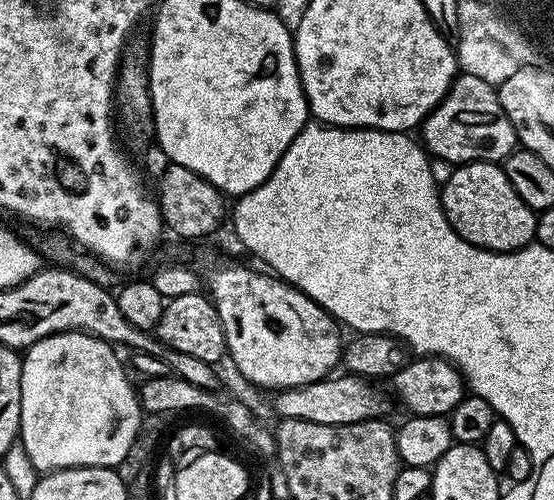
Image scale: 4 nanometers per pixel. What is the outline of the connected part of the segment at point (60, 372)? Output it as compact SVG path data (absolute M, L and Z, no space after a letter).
M55 332L51 336L41 338L31 348L22 353L23 369L21 370L21 422L19 423L19 440L25 454L29 454L29 462L33 462L35 471L40 474L56 472L59 468L114 468L118 469L120 462L129 454L129 446L133 446L133 438L137 434L144 413L141 411L140 400L136 387L131 386L127 372L119 365L115 357L116 349L104 340L98 340L88 332Z

